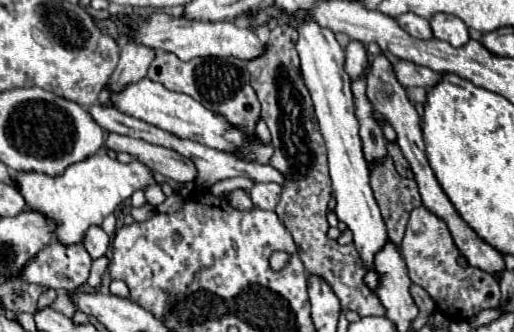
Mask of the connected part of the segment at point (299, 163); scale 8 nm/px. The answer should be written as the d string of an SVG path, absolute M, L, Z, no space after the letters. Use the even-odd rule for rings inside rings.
M278 24L270 32L266 52L260 58L248 62L248 72L252 76L250 84L256 90L256 96L262 106L262 118L272 134L274 156L270 164L276 166L276 170L280 170L286 178L282 198L274 212L278 214L286 230L292 234L298 246L298 256L304 262L308 274L318 274L320 278L324 278L336 292L344 310L354 310L360 316L386 314L386 308L380 304L378 296L364 282L366 266L354 244L342 246L326 236L326 211L332 198L332 182L328 174L324 138L316 126L312 100L300 74L298 52L294 46L296 40L296 28ZM350 292L354 296L350 296Z

